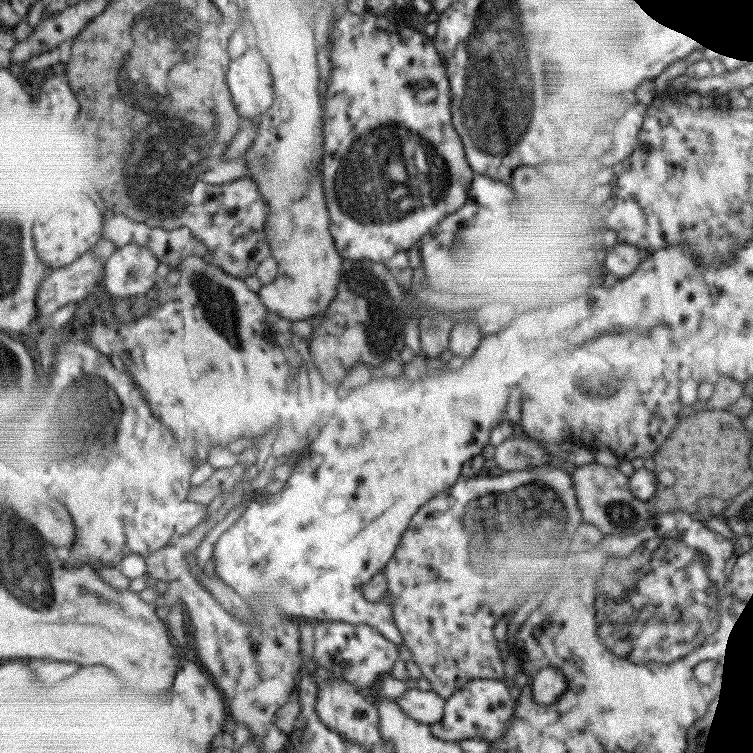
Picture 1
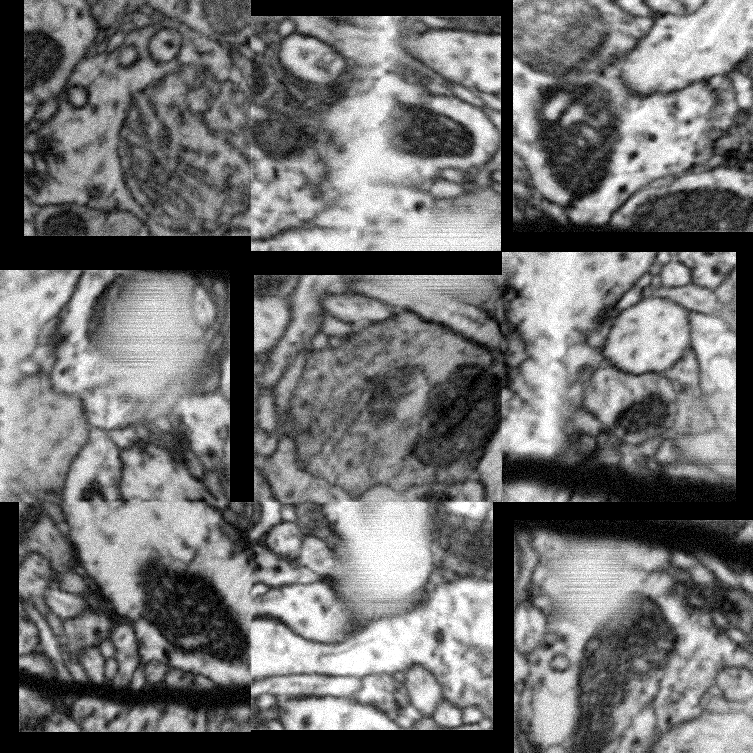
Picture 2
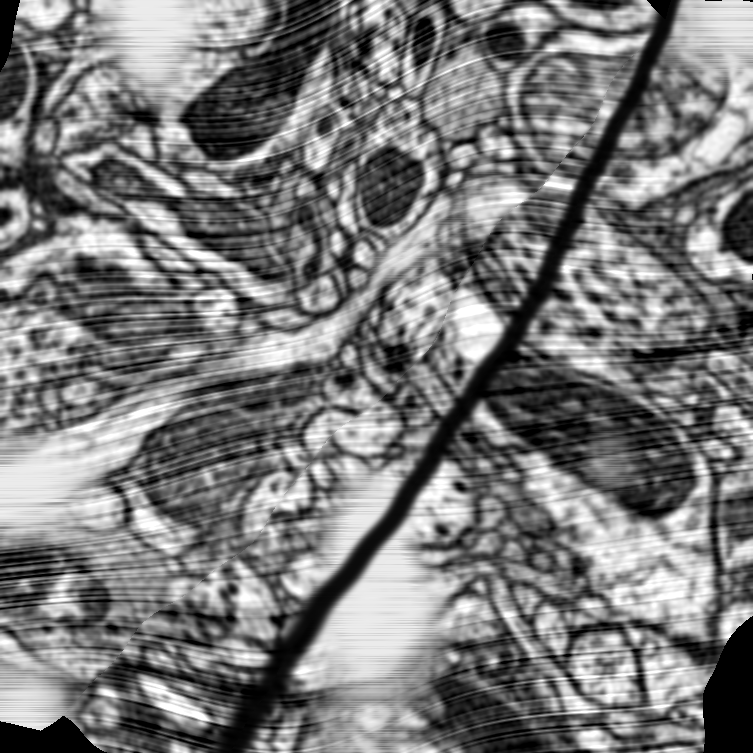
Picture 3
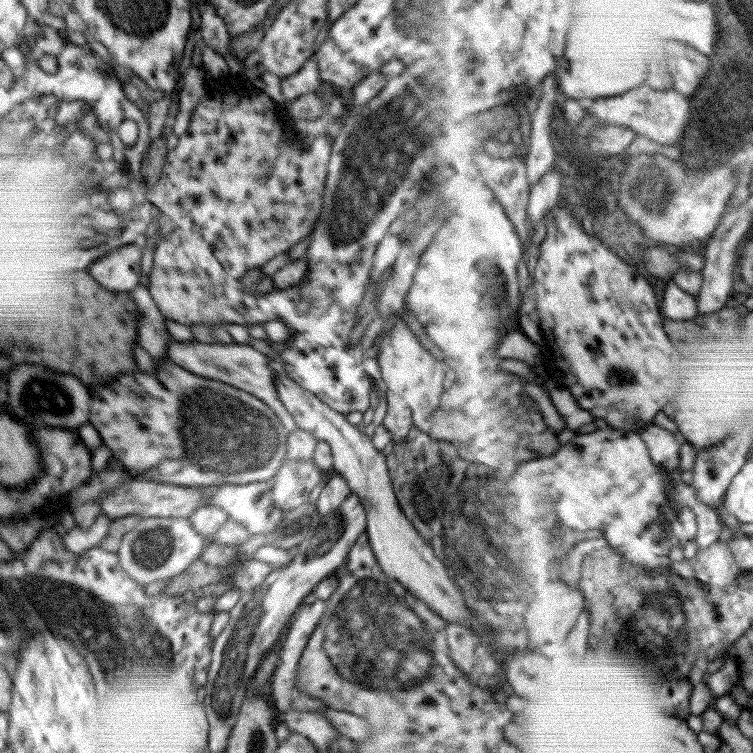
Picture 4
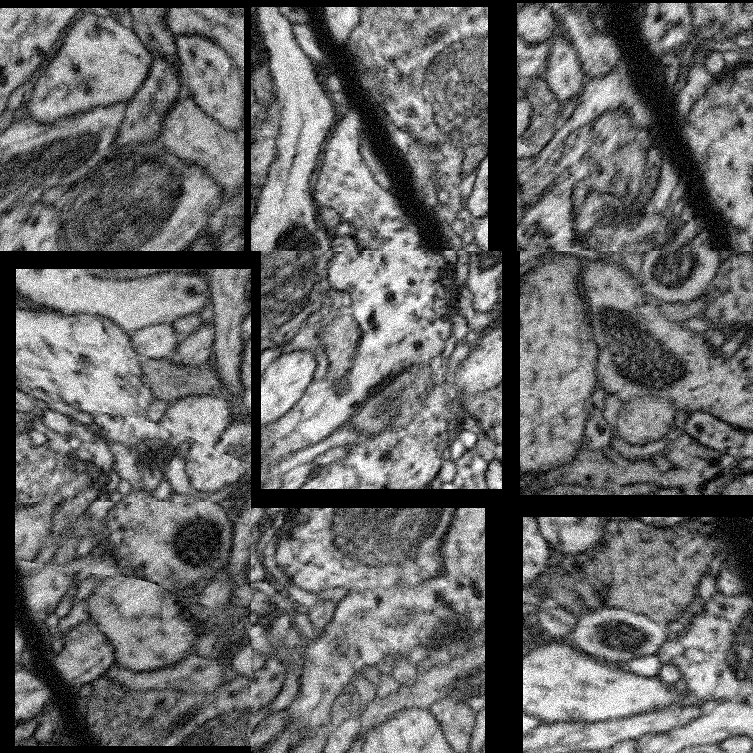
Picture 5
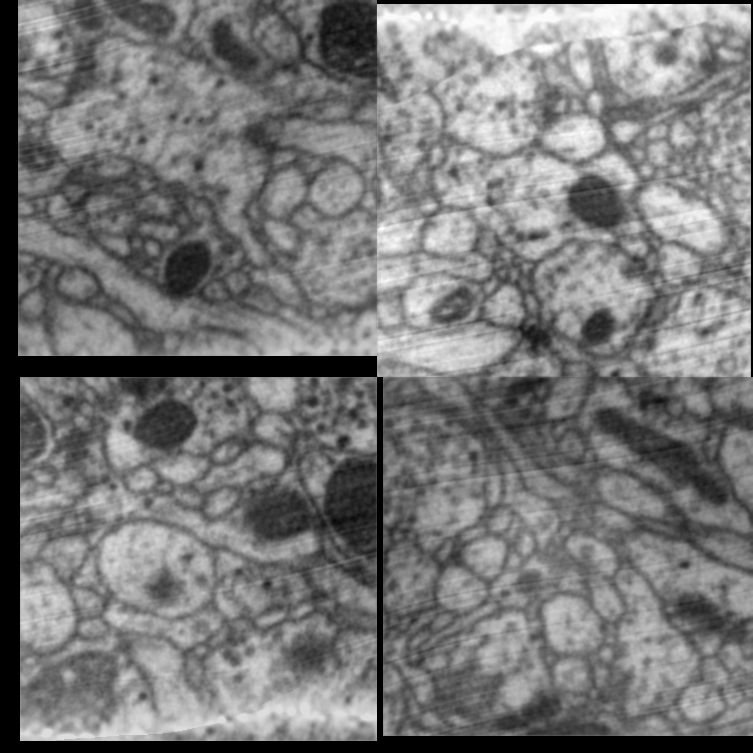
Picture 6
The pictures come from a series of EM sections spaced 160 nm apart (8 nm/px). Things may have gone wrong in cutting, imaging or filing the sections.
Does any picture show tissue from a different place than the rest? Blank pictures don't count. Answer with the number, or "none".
6

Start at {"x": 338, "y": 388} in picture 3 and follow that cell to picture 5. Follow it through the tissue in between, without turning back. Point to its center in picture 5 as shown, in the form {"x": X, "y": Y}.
{"x": 84, "y": 658}

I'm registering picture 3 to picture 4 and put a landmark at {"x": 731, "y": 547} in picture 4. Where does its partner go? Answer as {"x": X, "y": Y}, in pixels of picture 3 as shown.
{"x": 128, "y": 671}

